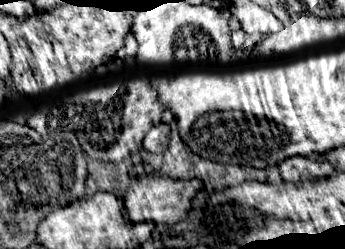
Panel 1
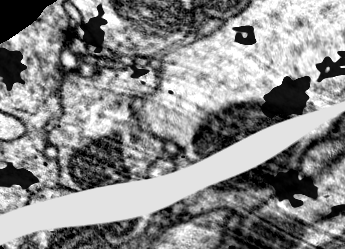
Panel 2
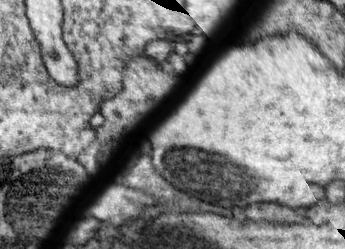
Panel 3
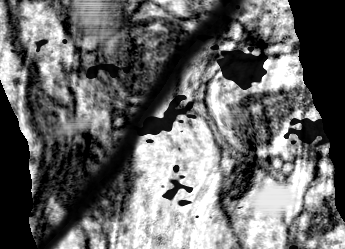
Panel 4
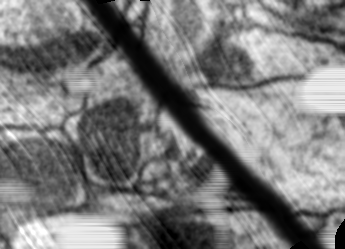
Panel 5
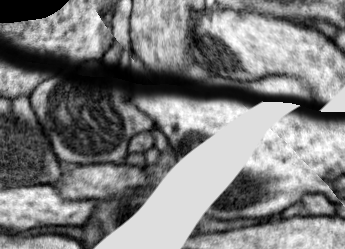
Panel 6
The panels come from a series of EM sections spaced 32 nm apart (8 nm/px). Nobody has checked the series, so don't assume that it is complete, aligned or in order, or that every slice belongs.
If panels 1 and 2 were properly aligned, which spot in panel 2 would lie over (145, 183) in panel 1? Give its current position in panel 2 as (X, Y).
(173, 232)

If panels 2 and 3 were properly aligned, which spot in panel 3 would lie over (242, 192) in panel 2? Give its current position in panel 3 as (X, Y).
(182, 194)

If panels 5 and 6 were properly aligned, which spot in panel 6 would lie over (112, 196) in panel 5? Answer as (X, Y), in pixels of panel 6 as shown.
(93, 171)

